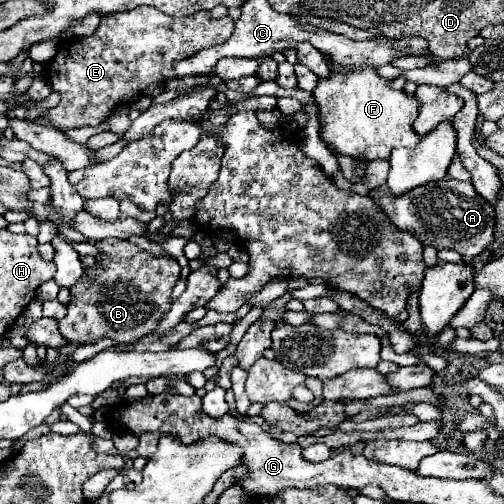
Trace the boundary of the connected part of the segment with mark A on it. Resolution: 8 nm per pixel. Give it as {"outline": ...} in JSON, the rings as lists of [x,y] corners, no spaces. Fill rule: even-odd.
{"outline":[[[442,178],[436,184],[426,184],[406,192],[404,196],[392,196],[388,190],[374,188],[370,196],[376,196],[378,206],[384,208],[388,218],[400,230],[412,230],[424,246],[452,248],[464,258],[478,256],[494,240],[494,206],[476,194],[472,182],[460,182]]]}

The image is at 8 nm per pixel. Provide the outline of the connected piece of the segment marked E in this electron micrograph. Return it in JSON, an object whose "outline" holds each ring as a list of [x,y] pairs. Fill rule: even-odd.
{"outline":[[[150,6],[116,12],[116,16],[102,16],[92,36],[76,38],[68,48],[60,46],[56,56],[46,64],[46,82],[60,94],[60,102],[48,110],[38,124],[58,130],[98,126],[116,106],[142,96],[146,86],[170,80],[176,60],[194,56],[200,48],[224,44],[224,40],[232,36],[232,24],[228,16],[212,20],[208,12],[172,18]]]}

